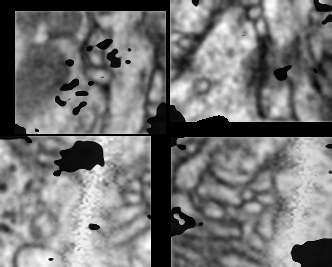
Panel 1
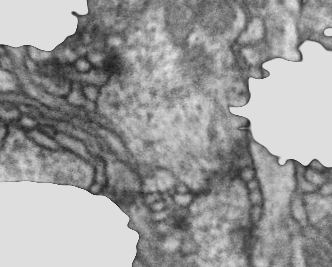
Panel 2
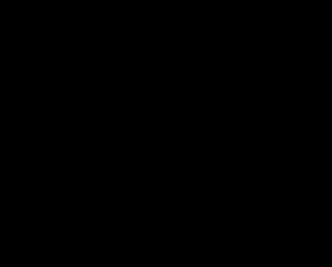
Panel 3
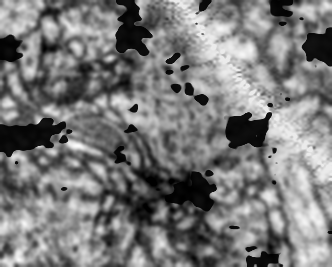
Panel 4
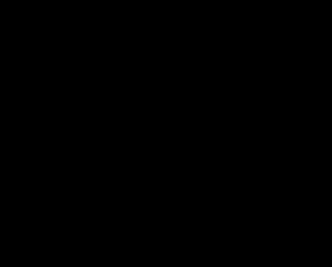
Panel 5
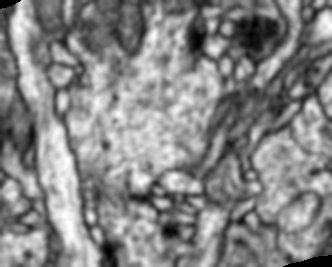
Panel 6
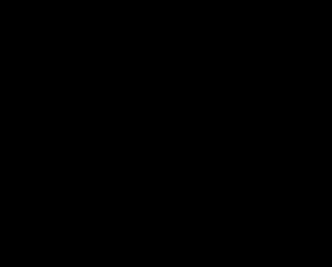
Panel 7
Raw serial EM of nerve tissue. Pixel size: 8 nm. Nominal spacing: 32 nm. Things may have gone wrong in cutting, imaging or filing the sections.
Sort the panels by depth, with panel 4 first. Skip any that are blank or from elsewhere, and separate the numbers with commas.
4, 6, 2, 1

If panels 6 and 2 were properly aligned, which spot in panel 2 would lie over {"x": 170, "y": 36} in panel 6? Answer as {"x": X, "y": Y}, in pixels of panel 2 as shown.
{"x": 140, "y": 49}

